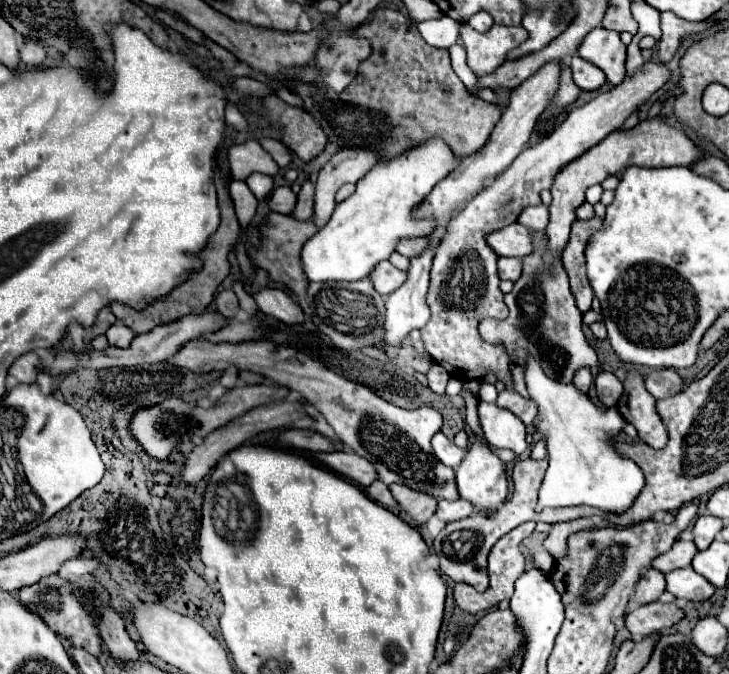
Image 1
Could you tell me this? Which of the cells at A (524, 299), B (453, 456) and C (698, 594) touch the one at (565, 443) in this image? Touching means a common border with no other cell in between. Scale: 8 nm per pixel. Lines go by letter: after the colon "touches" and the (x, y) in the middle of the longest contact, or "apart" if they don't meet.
A: touches (543, 372)
B: apart
C: apart

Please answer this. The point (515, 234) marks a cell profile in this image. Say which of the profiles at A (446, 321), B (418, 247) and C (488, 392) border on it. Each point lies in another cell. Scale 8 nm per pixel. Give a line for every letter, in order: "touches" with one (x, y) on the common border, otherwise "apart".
A: touches (497, 231)
B: apart
C: apart

